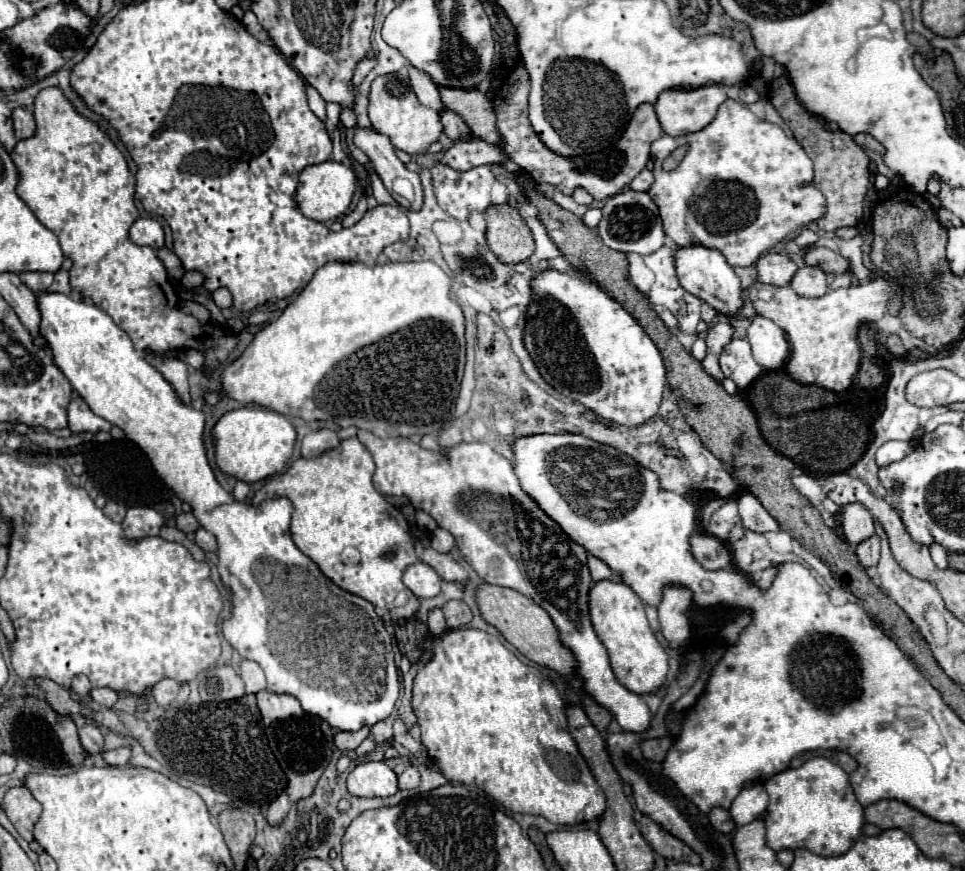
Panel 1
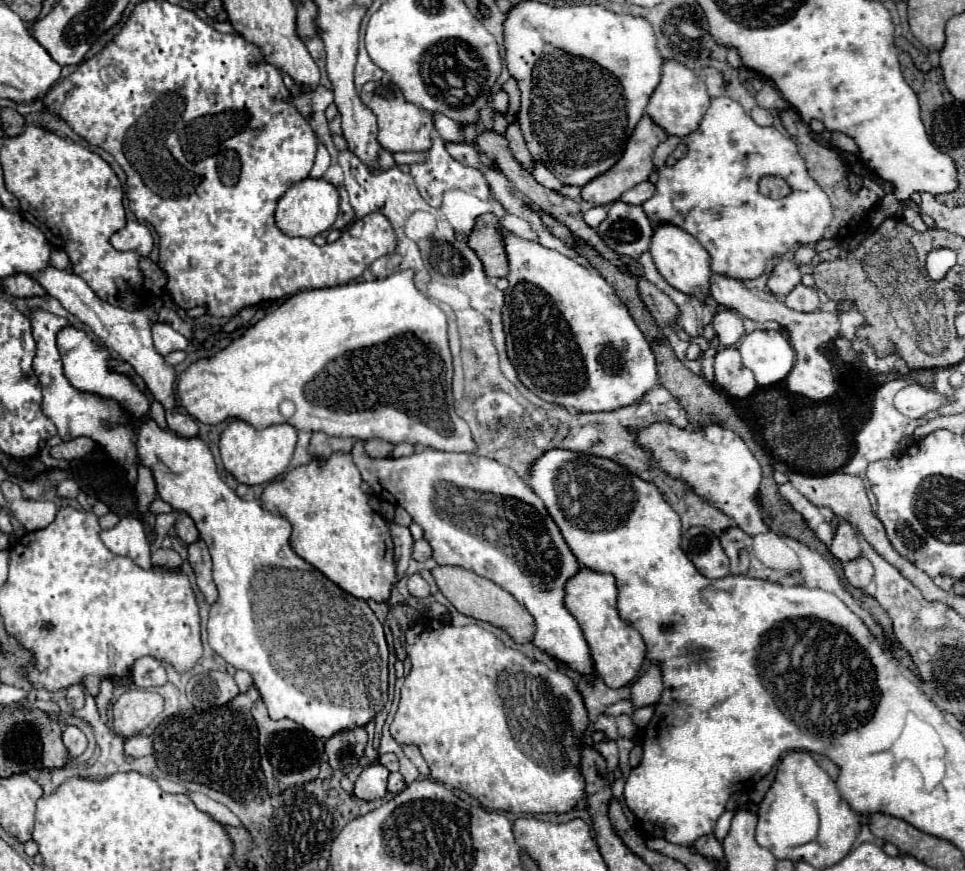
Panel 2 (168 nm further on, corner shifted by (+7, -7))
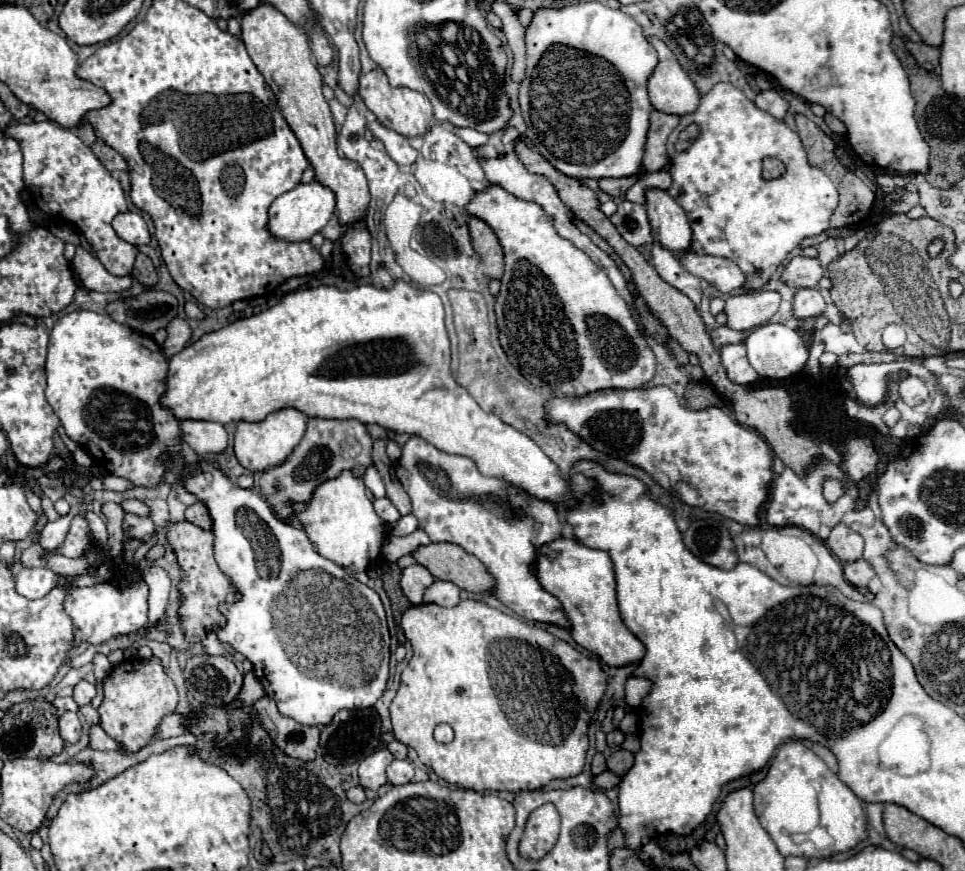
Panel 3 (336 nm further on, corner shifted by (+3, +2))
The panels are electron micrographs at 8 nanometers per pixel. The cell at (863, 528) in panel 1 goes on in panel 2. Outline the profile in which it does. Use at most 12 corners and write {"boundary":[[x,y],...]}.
{"boundary":[[839,524],[829,552],[841,562],[859,558],[857,532]]}

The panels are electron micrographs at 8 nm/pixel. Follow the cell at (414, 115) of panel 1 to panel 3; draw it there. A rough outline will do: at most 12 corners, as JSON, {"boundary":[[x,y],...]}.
{"boundary":[[361,75],[361,99],[383,127],[421,137],[433,121],[423,93]]}

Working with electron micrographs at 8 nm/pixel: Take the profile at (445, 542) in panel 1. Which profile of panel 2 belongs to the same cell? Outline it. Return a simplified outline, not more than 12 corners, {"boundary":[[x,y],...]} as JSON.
{"boundary":[[425,540],[413,544],[417,562],[431,558],[433,550]]}

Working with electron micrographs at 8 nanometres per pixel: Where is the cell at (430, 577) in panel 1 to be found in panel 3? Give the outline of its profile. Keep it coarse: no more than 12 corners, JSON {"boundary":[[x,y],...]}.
{"boundary":[[423,565],[403,569],[401,587],[413,605],[421,603],[433,575]]}

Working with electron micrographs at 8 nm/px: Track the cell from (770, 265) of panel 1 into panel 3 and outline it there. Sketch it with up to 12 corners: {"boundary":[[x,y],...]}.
{"boundary":[[793,257],[781,273],[789,287],[817,287],[817,259]]}

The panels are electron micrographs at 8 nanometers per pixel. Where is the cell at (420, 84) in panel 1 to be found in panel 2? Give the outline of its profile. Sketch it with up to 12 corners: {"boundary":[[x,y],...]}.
{"boundary":[[435,114],[433,122],[445,142],[469,140],[467,130],[447,116]]}

